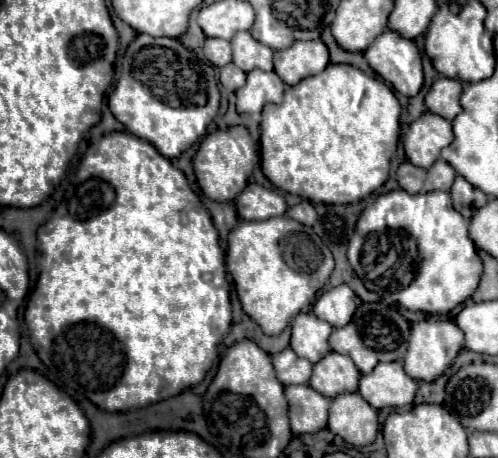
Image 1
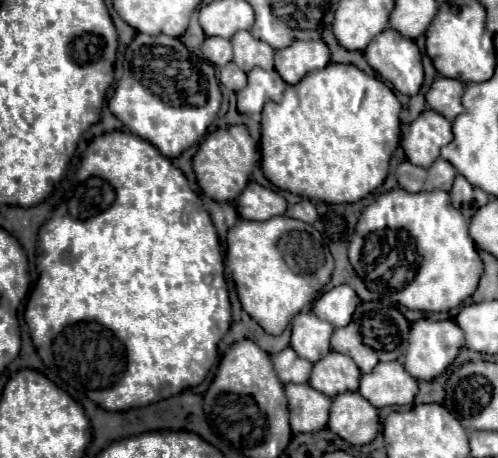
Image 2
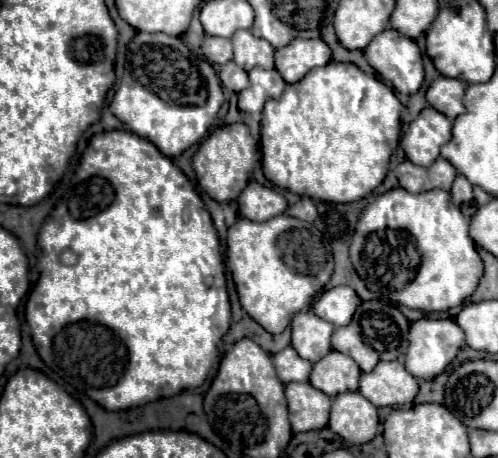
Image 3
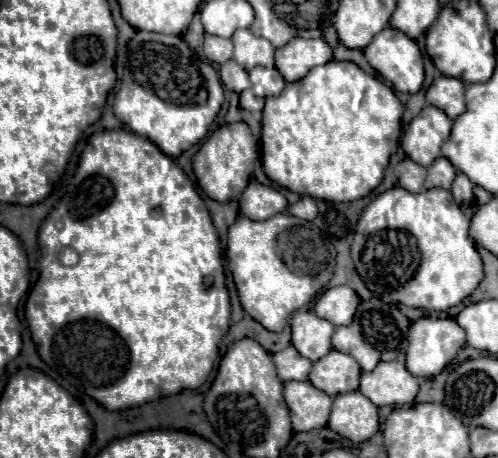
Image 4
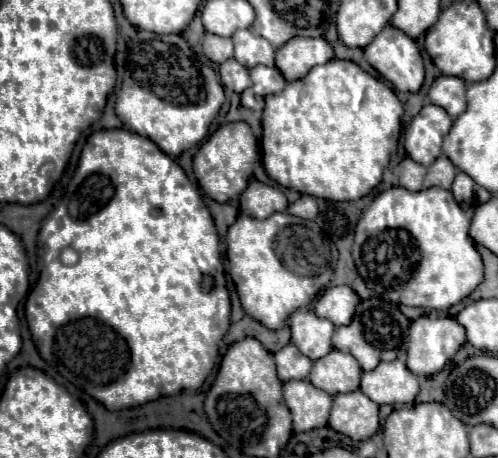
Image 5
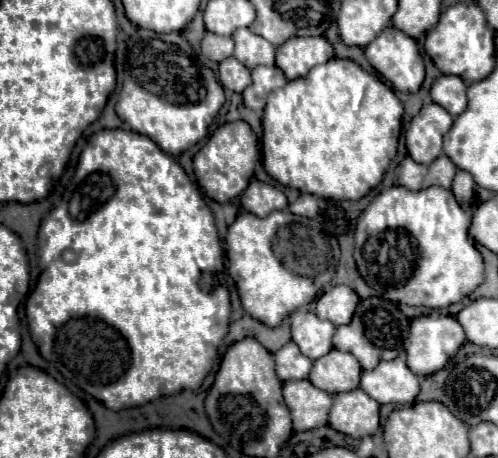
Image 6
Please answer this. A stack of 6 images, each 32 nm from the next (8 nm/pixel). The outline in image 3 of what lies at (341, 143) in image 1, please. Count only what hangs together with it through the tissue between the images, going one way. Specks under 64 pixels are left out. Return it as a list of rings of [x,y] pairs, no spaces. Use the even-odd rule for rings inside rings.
[[[332,60],[332,62],[328,62],[322,68],[314,68],[300,82],[288,84],[288,88],[284,88],[280,100],[276,100],[276,98],[266,100],[264,116],[262,116],[262,170],[264,170],[264,176],[272,184],[276,184],[276,186],[280,186],[284,190],[290,190],[294,194],[308,196],[312,200],[336,202],[336,204],[338,202],[354,202],[354,200],[360,200],[360,198],[368,196],[384,180],[384,176],[386,176],[390,156],[398,148],[398,140],[400,140],[400,112],[402,112],[402,104],[396,98],[396,94],[392,92],[392,88],[388,88],[382,80],[378,80],[374,76],[368,76],[356,64],[350,64],[350,62],[334,62]]]

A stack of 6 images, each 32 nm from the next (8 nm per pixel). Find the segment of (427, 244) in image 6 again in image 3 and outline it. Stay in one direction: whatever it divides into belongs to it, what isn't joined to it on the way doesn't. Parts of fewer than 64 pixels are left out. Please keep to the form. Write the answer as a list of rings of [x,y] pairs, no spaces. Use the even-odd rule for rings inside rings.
[[[392,188],[364,208],[350,244],[350,258],[370,292],[408,308],[446,312],[472,296],[482,278],[482,260],[476,252],[474,240],[468,236],[468,224],[470,222],[464,218],[460,208],[454,206],[450,192],[428,190],[410,194],[404,188]]]

